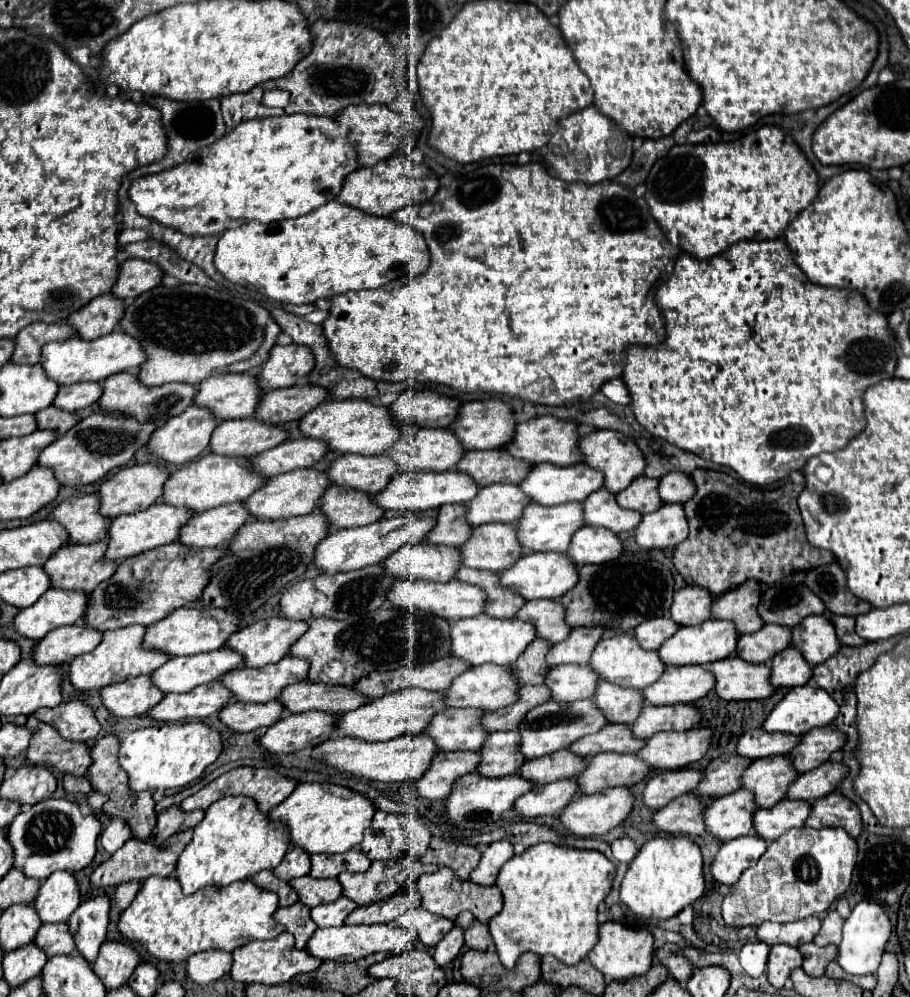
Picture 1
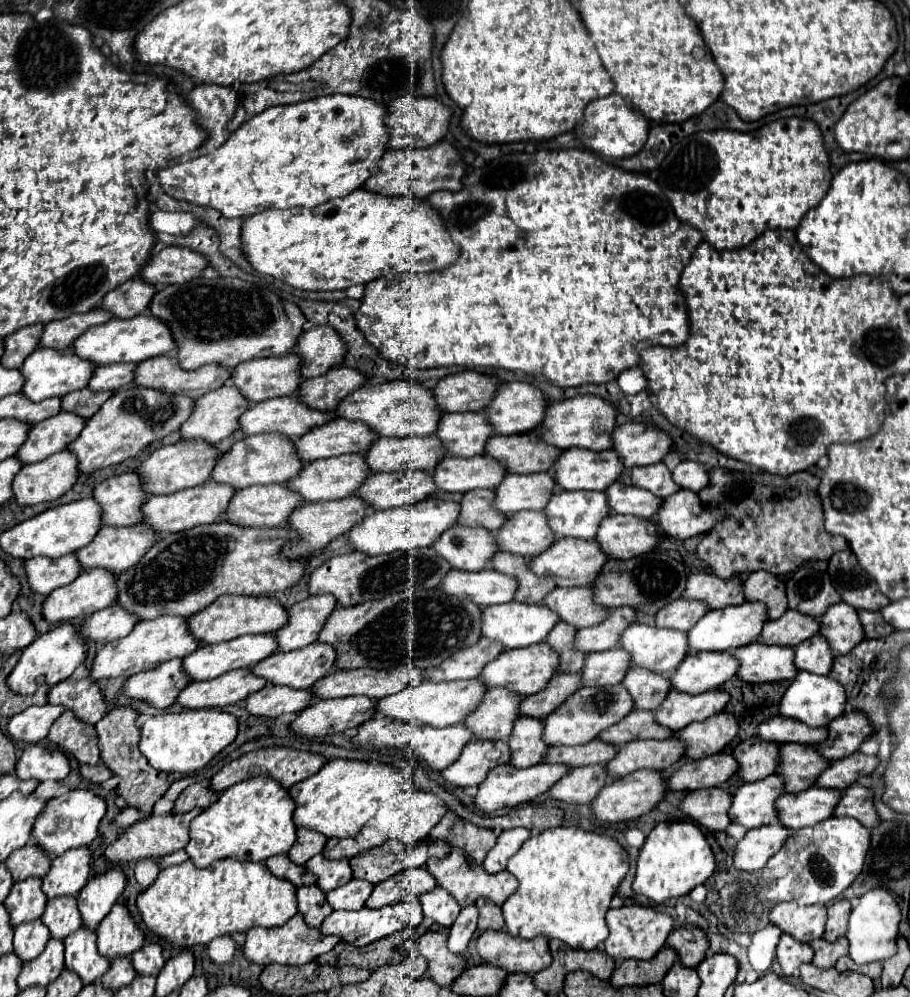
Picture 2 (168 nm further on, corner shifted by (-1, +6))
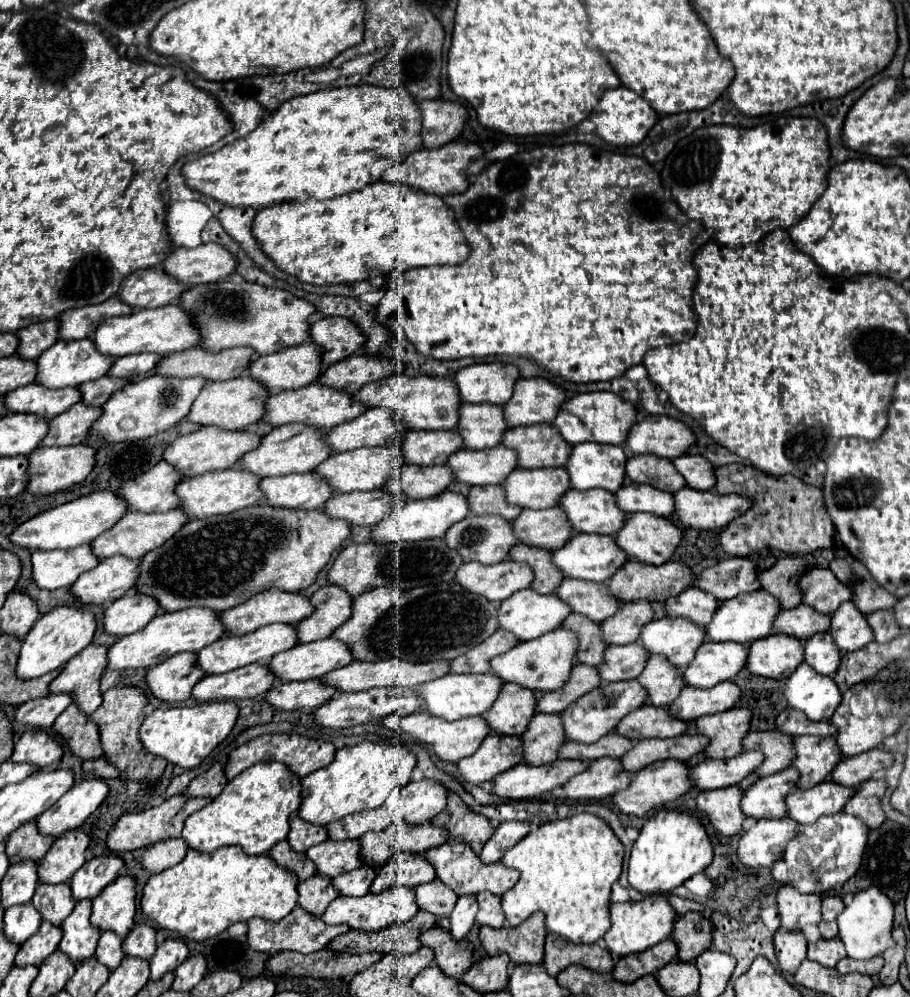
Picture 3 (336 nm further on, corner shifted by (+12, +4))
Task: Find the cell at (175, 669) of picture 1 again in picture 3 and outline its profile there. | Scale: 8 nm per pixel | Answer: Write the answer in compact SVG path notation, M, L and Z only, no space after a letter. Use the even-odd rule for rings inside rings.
M272 623L272 625L264 625L260 629L256 629L254 633L248 635L240 635L240 637L232 637L232 635L224 635L222 639L214 641L212 645L204 647L202 651L198 651L198 665L204 669L206 675L214 675L214 673L226 673L250 663L264 663L270 661L276 653L288 651L298 643L298 635L296 635L296 625L290 623Z

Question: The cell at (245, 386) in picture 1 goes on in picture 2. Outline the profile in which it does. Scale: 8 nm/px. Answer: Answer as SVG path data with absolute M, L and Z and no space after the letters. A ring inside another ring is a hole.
M295 353L285 357L251 359L231 371L231 385L235 385L249 403L293 395L301 381L297 365L299 357Z

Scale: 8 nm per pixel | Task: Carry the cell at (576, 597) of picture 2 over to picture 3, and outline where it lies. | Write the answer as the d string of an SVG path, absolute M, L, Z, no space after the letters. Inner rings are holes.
M564 579L562 585L556 589L556 595L564 599L574 613L586 615L596 623L614 615L622 605L618 597L610 595L606 583Z

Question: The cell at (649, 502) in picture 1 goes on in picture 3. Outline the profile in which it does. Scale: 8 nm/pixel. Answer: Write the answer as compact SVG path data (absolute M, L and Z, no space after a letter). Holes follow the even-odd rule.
M656 455L630 457L626 463L626 473L636 483L648 483L668 493L676 493L686 485L674 463Z

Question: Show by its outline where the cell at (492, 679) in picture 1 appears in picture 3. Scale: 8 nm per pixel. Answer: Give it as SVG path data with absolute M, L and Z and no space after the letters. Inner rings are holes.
M556 629L538 639L520 641L510 651L492 659L492 673L504 681L518 683L532 691L556 691L564 687L564 683L570 679L572 667L576 663L576 653L578 653L576 641L578 641L576 633L568 629Z

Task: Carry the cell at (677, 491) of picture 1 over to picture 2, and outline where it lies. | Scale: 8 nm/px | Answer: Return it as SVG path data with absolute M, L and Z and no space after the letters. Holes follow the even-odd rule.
M681 461L675 469L673 469L673 481L687 491L701 491L709 479L707 479L707 471L701 469L699 463L693 461Z

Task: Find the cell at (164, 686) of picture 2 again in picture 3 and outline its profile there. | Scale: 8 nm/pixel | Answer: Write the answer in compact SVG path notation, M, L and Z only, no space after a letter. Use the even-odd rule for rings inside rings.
M178 653L164 663L148 671L150 691L166 703L180 703L190 699L192 687L206 677L206 673L196 663L196 653Z

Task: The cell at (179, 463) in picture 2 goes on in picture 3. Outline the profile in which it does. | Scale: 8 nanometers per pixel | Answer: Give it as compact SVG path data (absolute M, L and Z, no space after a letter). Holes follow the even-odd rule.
M202 427L196 433L190 433L186 437L178 437L164 451L164 461L176 465L180 469L180 473L188 479L188 477L196 477L196 475L202 475L208 471L234 467L240 461L240 455L246 455L260 445L260 439L262 439L262 435L252 433L252 431L230 431L230 429L220 429L220 427Z

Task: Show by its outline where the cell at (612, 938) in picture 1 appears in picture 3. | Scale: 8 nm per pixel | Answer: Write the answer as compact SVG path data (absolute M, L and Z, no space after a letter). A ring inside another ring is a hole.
M650 895L642 901L628 901L628 903L612 903L610 905L610 915L612 915L612 927L604 935L606 947L612 951L614 957L622 957L628 953L640 953L664 939L670 937L676 911L668 903L664 895Z

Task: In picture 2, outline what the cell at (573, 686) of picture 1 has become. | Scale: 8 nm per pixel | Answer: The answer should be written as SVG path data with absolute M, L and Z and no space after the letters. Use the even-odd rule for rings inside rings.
M621 649L591 653L585 657L585 665L581 669L581 685L583 687L607 687L621 683L629 669L629 657L621 653Z

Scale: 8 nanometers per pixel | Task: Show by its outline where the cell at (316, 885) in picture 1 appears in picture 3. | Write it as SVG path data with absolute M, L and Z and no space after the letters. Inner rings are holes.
M348 839L348 841L324 841L320 845L314 845L306 851L308 859L312 859L318 865L318 873L336 877L340 873L352 871L362 865L360 859L360 841Z

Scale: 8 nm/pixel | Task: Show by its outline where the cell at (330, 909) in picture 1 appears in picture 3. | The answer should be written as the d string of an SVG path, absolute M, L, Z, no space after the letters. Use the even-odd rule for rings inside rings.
M362 865L358 869L354 869L354 871L338 875L332 881L334 881L334 887L338 889L340 895L360 897L360 895L366 895L370 891L370 885L372 885L374 877L376 877L376 867Z

